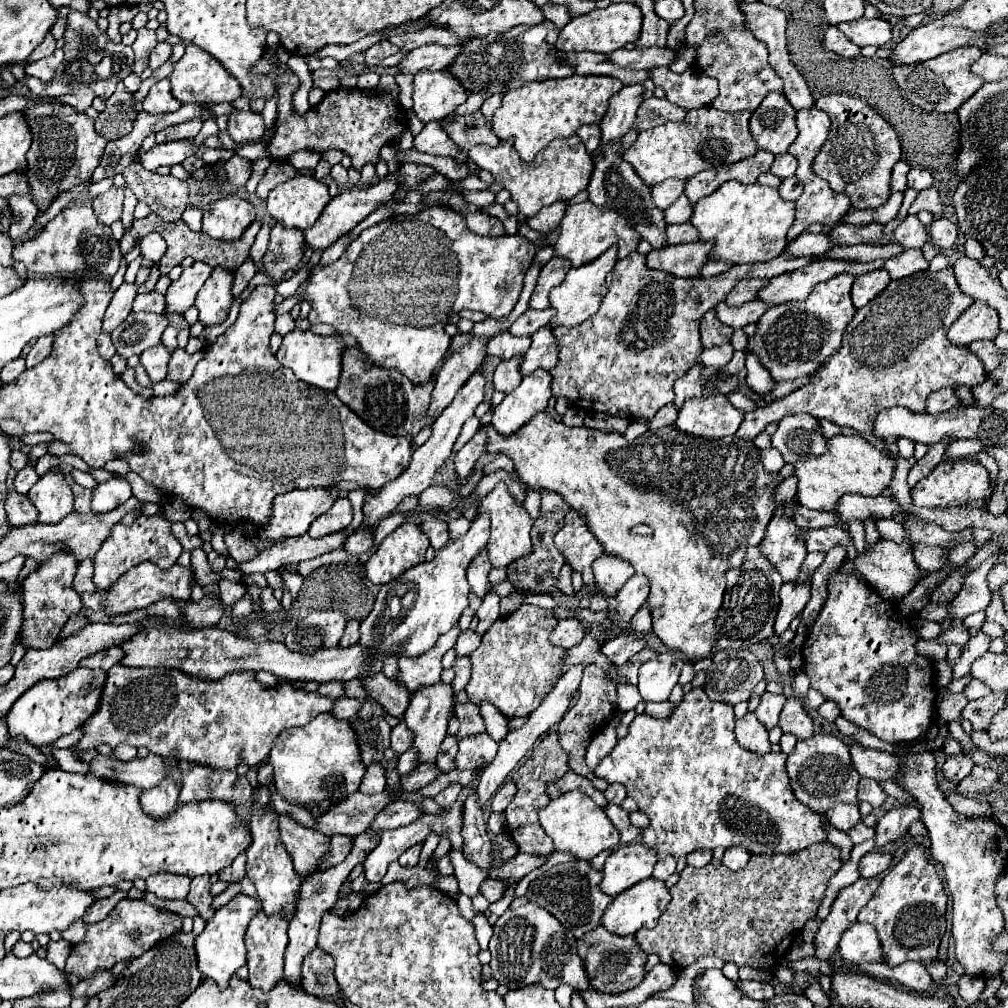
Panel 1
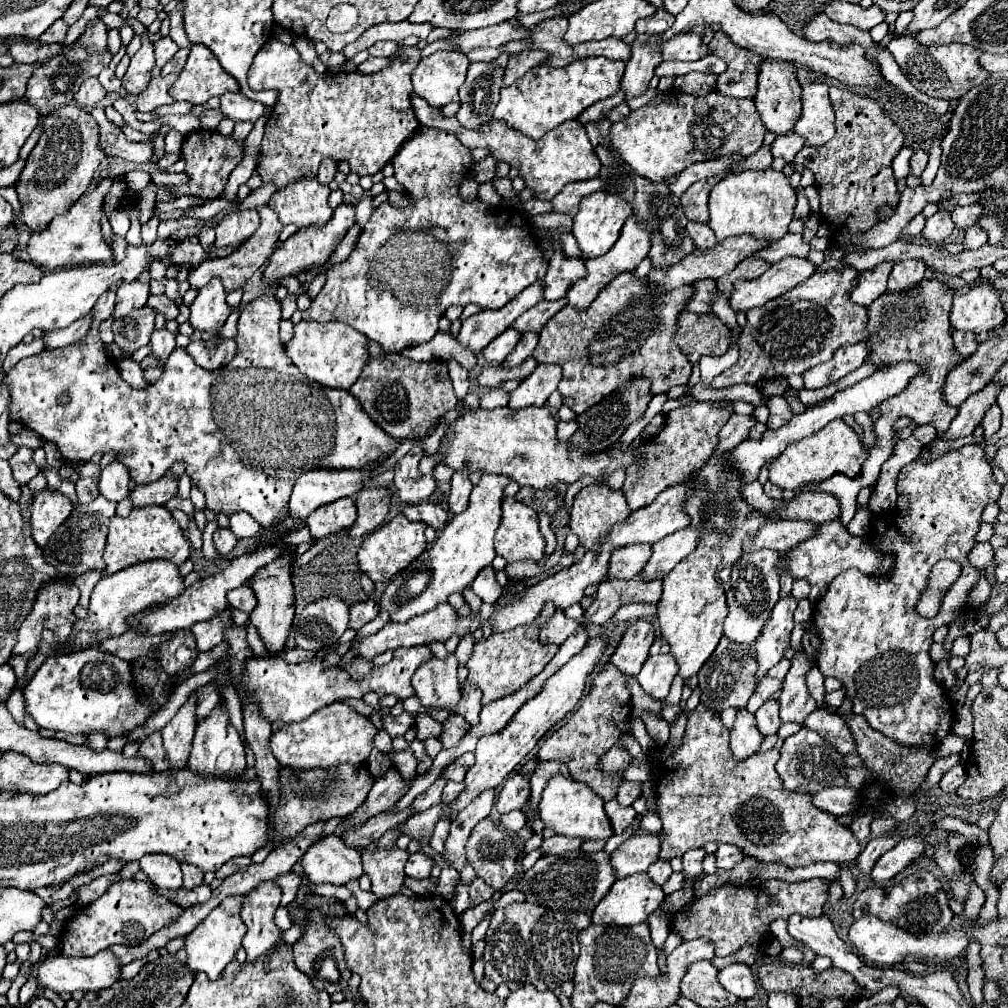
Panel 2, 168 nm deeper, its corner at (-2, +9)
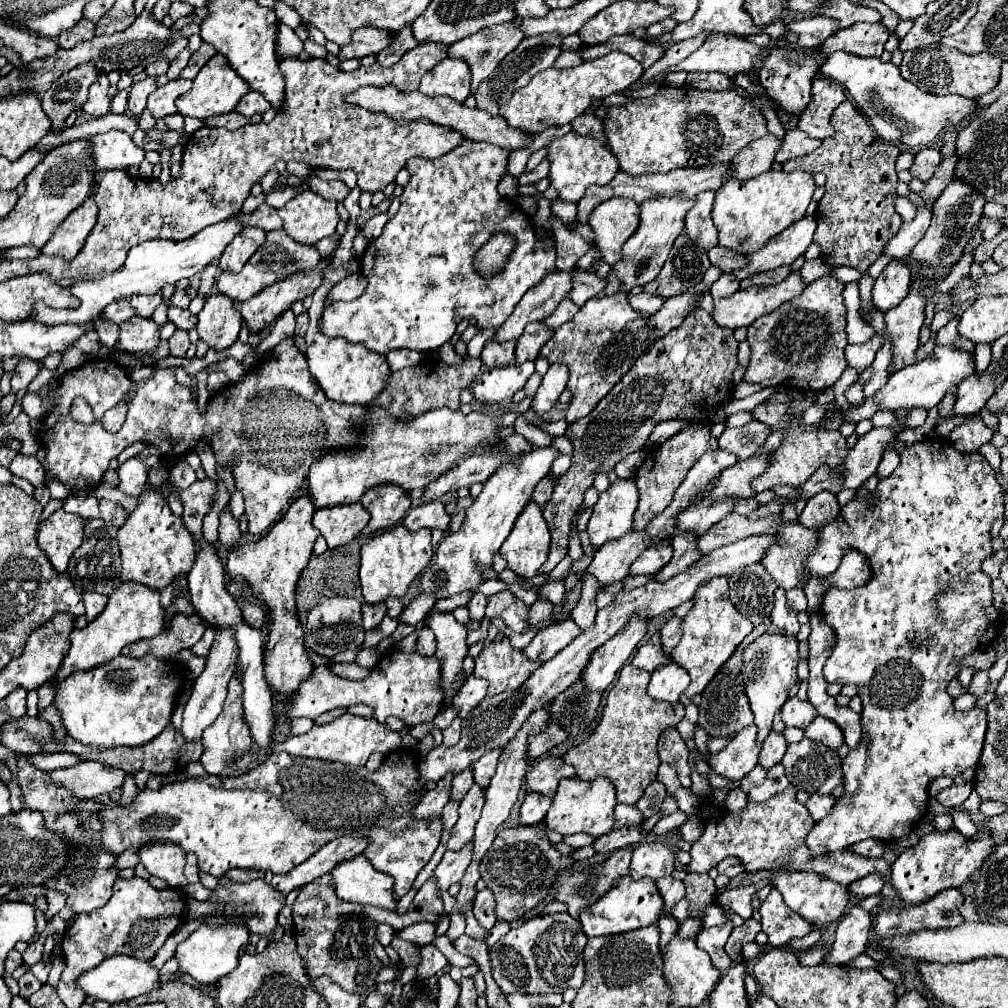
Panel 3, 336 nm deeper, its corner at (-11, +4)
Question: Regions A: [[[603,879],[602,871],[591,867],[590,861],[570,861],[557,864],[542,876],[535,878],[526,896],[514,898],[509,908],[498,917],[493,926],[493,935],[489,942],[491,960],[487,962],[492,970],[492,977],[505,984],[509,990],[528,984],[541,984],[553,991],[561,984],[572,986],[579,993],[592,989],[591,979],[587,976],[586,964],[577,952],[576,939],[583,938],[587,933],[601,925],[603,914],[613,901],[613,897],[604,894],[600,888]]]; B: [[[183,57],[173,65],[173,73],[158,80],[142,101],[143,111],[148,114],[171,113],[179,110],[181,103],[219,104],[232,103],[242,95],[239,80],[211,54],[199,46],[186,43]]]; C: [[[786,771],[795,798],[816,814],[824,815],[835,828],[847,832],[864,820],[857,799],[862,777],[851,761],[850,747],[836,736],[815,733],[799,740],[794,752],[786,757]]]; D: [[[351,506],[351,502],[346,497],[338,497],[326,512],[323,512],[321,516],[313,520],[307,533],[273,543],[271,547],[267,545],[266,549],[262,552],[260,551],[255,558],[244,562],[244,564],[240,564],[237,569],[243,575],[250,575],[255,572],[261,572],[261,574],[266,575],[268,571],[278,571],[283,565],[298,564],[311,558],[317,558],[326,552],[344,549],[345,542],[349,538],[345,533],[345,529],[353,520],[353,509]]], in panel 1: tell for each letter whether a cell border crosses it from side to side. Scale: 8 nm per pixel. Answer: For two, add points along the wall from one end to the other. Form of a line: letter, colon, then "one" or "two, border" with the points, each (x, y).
A: two, border (525, 897), (550, 911), (576, 938)
B: two, border (168, 77), (170, 92), (178, 101), (182, 102)
C: two, border (858, 803), (836, 804), (825, 815)
D: two, border (344, 529), (332, 531), (316, 538), (305, 533)

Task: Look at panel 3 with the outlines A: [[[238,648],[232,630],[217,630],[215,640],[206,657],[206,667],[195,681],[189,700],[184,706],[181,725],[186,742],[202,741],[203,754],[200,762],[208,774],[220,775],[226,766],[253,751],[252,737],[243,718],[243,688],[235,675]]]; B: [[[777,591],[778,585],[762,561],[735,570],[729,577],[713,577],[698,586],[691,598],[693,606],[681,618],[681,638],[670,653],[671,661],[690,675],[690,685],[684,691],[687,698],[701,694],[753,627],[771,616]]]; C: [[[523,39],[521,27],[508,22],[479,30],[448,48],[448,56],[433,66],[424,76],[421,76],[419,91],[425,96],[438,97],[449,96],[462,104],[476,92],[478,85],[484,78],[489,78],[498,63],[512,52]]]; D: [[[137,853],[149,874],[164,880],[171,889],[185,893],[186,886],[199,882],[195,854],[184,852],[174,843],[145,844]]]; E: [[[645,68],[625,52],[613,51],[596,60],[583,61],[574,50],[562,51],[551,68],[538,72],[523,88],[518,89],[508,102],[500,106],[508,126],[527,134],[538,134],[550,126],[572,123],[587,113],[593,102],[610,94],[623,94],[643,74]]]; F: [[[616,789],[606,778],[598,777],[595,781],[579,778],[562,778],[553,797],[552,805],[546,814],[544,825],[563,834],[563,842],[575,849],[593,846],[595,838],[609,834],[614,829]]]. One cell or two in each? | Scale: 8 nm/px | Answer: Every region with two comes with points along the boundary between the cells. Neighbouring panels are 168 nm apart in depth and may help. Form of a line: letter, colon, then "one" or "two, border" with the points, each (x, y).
A: two, border (233, 675), (227, 684), (227, 693), (222, 709), (214, 721), (202, 733), (201, 740)
B: two, border (728, 577), (729, 601), (753, 626)
C: two, border (447, 57), (462, 59), (467, 64), (470, 71), (471, 93)
D: two, border (187, 853), (183, 874), (189, 883)
E: two, border (582, 60), (574, 67), (551, 68)
F: two, border (564, 835), (583, 831), (594, 838)

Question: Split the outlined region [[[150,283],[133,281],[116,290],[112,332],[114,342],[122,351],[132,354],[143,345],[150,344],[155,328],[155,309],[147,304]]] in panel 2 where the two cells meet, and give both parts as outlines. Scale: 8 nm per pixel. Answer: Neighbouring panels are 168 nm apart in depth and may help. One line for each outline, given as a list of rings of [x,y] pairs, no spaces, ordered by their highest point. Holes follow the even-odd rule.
[[[133,281],[128,284],[122,284],[116,290],[113,318],[120,319],[120,317],[128,315],[133,309],[145,307],[148,297],[150,297],[150,283]]]
[[[148,305],[140,309],[133,309],[128,315],[114,319],[112,332],[114,342],[122,351],[132,354],[143,345],[150,344],[155,328],[155,309]]]

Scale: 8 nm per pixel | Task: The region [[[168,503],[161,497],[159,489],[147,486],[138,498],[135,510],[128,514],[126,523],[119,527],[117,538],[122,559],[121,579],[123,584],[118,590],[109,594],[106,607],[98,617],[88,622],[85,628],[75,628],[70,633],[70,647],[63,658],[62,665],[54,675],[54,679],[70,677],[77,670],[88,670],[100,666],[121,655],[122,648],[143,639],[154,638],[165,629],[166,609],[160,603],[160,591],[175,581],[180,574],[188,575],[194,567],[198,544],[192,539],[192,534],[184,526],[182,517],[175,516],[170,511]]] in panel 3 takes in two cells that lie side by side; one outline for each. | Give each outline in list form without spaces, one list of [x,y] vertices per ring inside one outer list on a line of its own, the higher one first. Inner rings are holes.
[[[147,486],[140,494],[138,505],[128,514],[126,523],[119,527],[117,533],[123,582],[139,582],[152,590],[162,591],[175,581],[176,576],[188,575],[194,567],[198,544],[184,526],[183,518],[175,516],[170,510],[159,489]]]
[[[126,581],[109,594],[106,607],[85,628],[70,633],[70,647],[54,679],[70,677],[77,670],[100,666],[121,655],[122,648],[143,639],[154,638],[165,629],[166,609],[160,603],[160,591],[152,590],[139,582]]]

